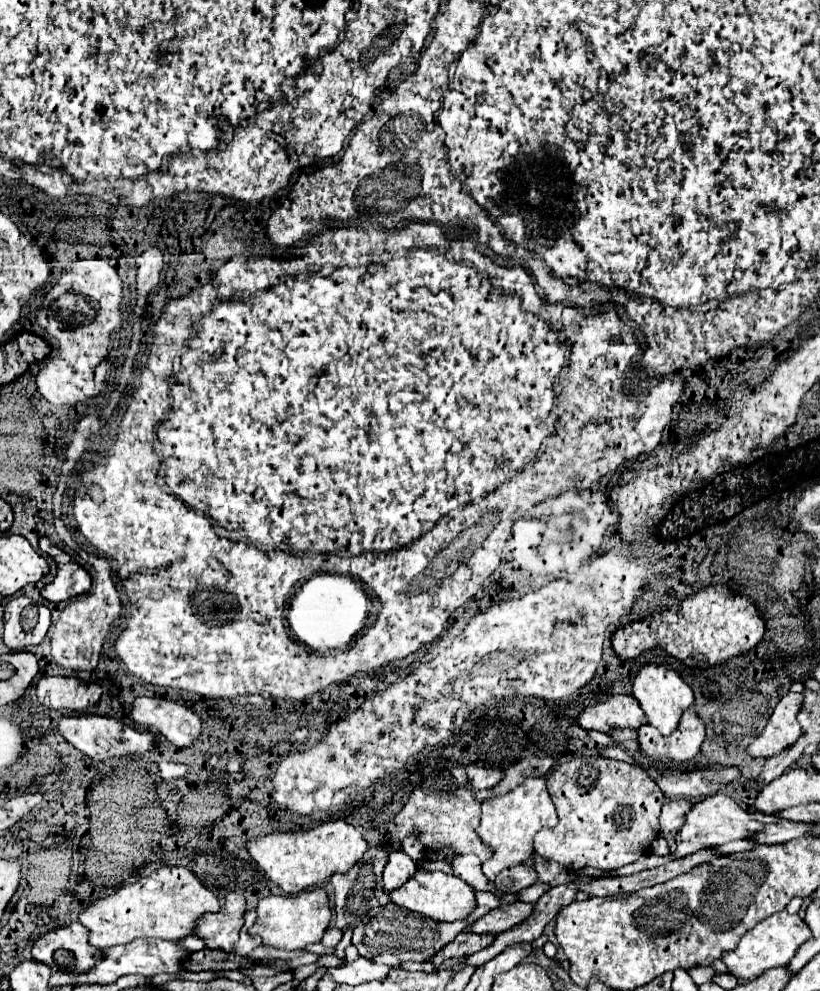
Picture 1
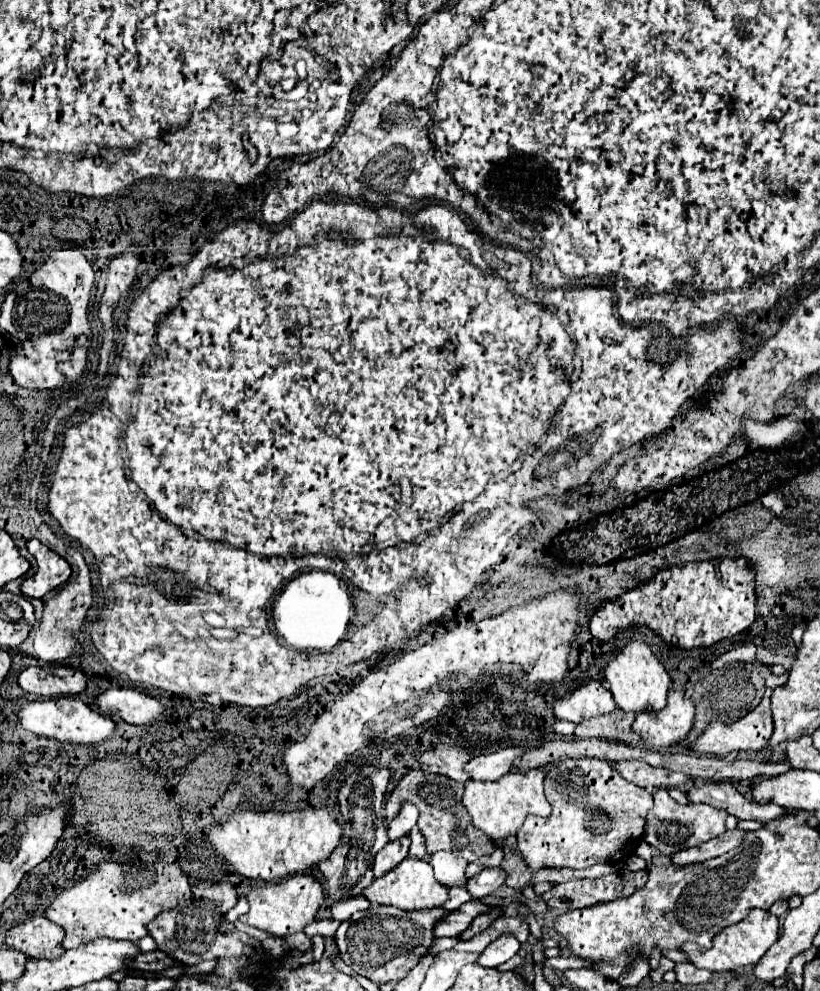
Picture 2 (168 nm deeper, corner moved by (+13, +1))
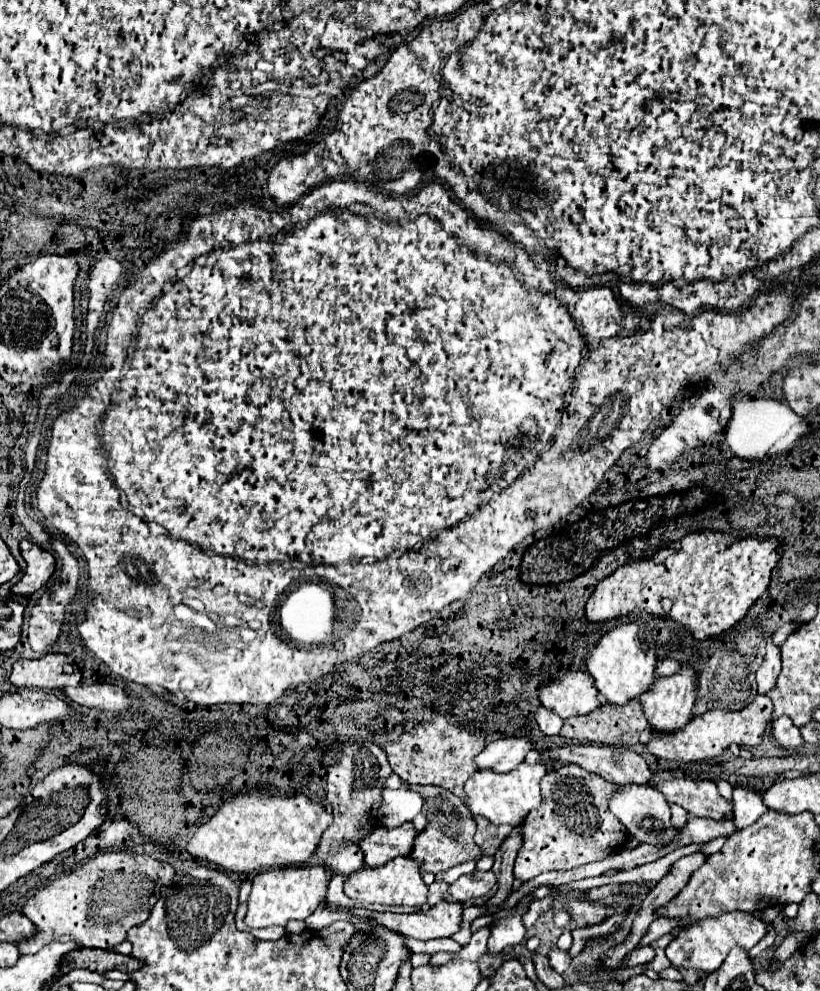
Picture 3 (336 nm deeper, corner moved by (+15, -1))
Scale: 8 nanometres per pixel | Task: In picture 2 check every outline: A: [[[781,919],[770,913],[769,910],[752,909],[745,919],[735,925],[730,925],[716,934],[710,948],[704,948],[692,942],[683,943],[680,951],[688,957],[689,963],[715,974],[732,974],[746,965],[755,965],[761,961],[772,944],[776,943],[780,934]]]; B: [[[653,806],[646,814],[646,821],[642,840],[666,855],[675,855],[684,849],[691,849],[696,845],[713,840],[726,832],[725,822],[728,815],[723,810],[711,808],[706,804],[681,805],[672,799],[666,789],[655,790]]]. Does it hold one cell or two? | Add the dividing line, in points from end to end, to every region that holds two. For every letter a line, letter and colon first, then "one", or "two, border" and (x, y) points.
A: one
B: one

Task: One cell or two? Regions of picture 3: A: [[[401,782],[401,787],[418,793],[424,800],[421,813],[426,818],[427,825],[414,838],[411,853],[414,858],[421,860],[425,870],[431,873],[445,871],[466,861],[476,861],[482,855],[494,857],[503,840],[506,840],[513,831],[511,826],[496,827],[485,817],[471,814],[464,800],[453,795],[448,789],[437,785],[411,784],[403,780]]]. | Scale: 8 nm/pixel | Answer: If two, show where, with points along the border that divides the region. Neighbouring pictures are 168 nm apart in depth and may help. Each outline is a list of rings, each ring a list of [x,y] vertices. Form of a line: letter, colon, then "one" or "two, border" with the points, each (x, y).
A: two, border (473, 815), (476, 830), (472, 837), (483, 854)

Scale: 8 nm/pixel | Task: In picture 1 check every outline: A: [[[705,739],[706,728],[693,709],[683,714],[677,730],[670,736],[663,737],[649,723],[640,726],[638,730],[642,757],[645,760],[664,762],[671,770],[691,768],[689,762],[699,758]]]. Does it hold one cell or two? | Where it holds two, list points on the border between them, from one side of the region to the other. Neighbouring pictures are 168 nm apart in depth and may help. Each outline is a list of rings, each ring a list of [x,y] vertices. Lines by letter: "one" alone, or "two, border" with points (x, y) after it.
A: one

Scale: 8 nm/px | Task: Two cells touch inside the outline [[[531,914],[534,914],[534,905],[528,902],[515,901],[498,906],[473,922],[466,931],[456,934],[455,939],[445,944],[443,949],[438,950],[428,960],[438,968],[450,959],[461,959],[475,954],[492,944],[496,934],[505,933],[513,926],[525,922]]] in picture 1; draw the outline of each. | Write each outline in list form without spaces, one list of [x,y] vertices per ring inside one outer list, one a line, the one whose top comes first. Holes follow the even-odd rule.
[[[515,901],[488,911],[482,918],[473,922],[467,930],[475,934],[501,934],[525,922],[531,914],[534,914],[533,904]]]
[[[468,930],[455,935],[455,939],[445,944],[443,949],[438,950],[437,954],[431,956],[429,962],[435,968],[442,967],[442,964],[450,959],[461,959],[468,957],[483,948],[487,948],[495,941],[494,934],[475,934]]]

